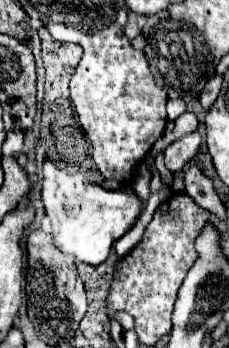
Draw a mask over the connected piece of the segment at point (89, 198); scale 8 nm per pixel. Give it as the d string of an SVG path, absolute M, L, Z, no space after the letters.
M46 158L44 168L42 168L42 202L44 202L44 210L46 216L52 220L52 238L54 244L58 246L58 250L62 250L64 254L74 256L78 262L90 264L90 266L98 266L108 258L108 252L112 250L112 244L124 236L130 226L138 220L140 216L140 198L138 196L130 196L122 190L106 190L94 182L84 180L80 174L66 174L64 170L58 170L54 166L52 160Z

